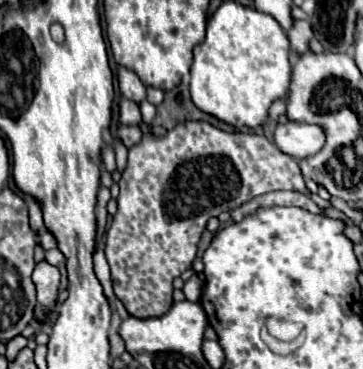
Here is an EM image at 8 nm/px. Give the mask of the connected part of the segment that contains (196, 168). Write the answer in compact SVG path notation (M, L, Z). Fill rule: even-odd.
M186 121L176 125L164 137L152 137L144 133L142 141L128 151L128 165L120 177L118 211L106 233L106 259L112 271L112 283L116 297L124 303L132 317L160 317L172 307L172 279L192 267L198 251L198 241L210 217L218 217L222 211L232 211L248 199L278 191L292 189L314 199L320 207L330 207L328 201L306 189L304 175L294 157L280 153L264 135L256 133L228 133L212 127L206 121Z

